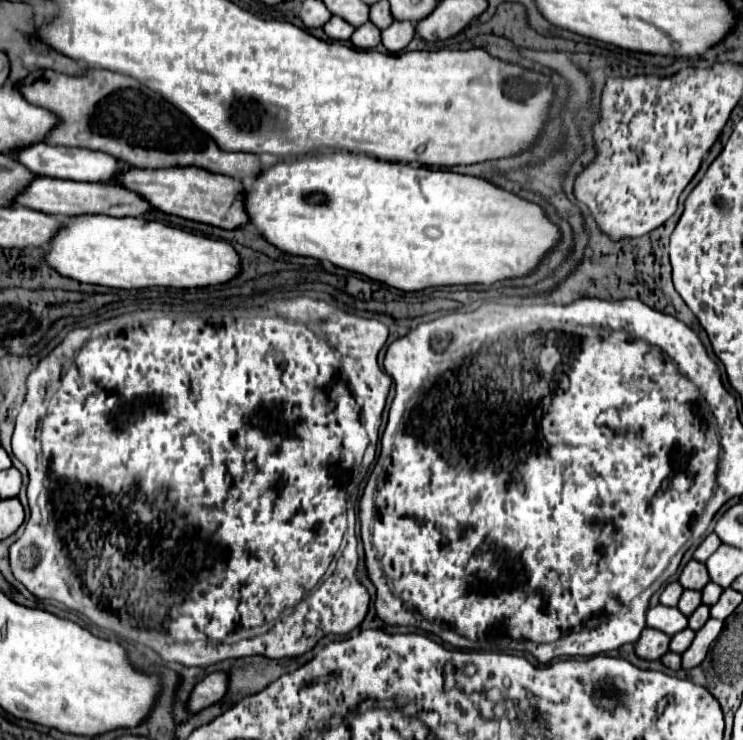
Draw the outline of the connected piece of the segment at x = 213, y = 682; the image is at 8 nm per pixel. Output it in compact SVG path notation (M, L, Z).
M214 671L194 687L188 707L192 713L196 713L204 707L218 703L226 695L226 691L228 691L228 675L224 671Z

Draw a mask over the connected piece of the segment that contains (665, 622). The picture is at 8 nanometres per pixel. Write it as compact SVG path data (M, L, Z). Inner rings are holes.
M656 605L652 609L648 609L646 613L646 625L654 627L666 635L676 635L678 631L688 627L688 619L686 615L680 613L680 609L676 607L664 607L664 605Z

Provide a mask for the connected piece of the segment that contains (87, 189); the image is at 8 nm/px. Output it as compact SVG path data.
M38 177L32 185L28 185L16 197L16 205L24 205L34 211L64 215L64 217L76 217L80 213L96 213L96 215L110 215L110 217L140 217L152 209L148 201L142 201L142 197L138 197L130 189L122 189L122 185L76 183L76 181L50 179L50 177Z

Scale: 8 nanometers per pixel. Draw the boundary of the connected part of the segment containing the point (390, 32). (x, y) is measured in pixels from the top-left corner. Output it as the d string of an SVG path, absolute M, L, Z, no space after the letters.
M394 21L388 29L382 31L382 45L390 53L398 53L406 49L406 45L412 41L416 33L416 25L410 21Z

